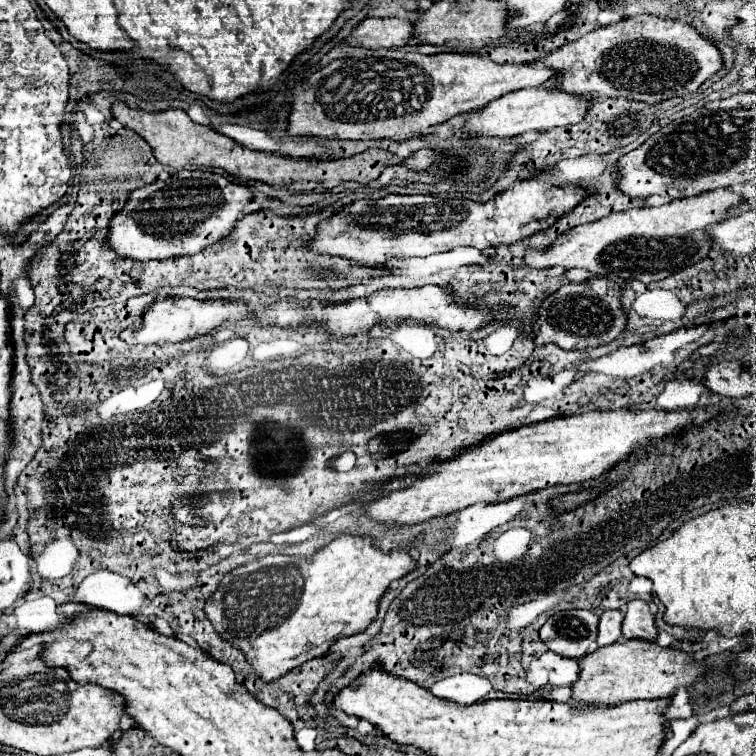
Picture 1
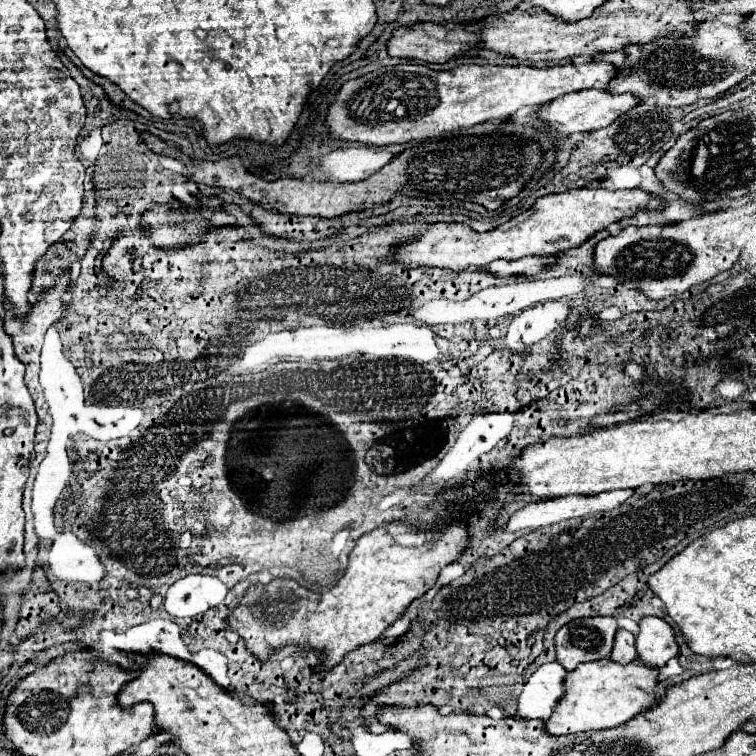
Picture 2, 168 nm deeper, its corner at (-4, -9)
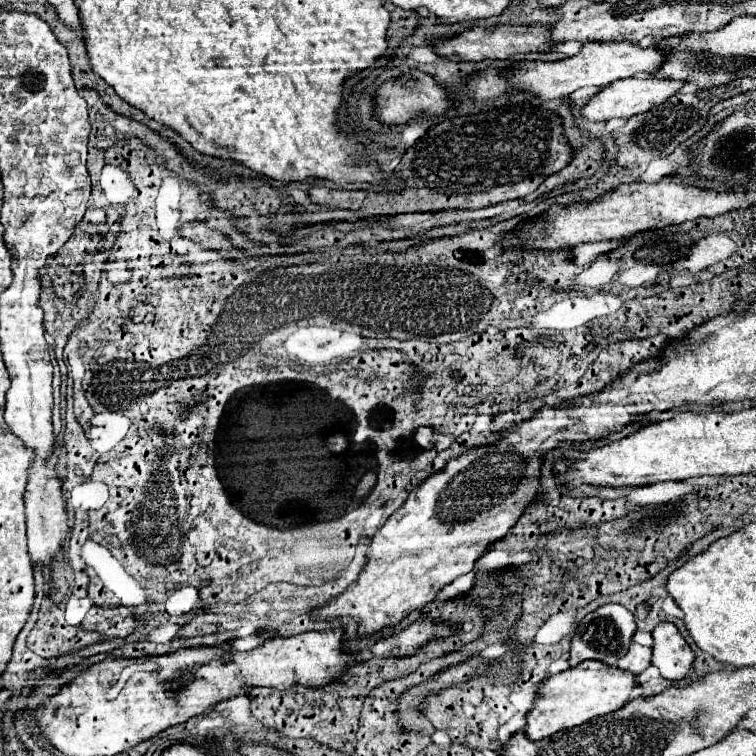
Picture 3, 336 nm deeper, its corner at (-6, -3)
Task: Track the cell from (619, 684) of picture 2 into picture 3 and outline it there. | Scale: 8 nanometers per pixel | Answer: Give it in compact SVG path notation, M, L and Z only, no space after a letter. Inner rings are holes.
M582 661L580 665L570 667L558 675L552 675L542 683L536 705L528 713L528 723L524 727L524 733L528 733L532 741L538 741L562 729L582 725L594 717L614 713L630 701L634 683L636 683L634 673L622 671L618 667L600 661Z

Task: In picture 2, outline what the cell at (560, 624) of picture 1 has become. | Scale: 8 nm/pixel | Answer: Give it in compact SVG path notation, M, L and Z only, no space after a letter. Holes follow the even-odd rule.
M616 617L574 619L556 633L556 659L566 671L574 671L584 661L608 659L614 635L618 631Z

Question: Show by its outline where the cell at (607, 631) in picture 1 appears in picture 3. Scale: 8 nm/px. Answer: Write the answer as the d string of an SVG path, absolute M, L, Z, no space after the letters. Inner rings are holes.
M632 641L626 655L620 657L616 665L624 671L630 671L630 673L638 675L650 665L650 649L644 647L644 645L638 645L636 641Z

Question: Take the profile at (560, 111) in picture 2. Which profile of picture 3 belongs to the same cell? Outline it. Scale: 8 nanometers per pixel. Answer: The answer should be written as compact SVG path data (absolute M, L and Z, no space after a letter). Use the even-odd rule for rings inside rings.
M630 77L630 79L620 79L610 83L608 87L604 87L602 91L598 91L592 99L588 99L588 103L580 109L582 119L596 123L596 121L608 121L608 119L628 119L632 115L644 113L648 109L652 109L654 105L660 105L662 101L666 101L666 97L674 95L676 89L680 89L684 85L684 81L672 81L672 79L646 79L646 77Z

